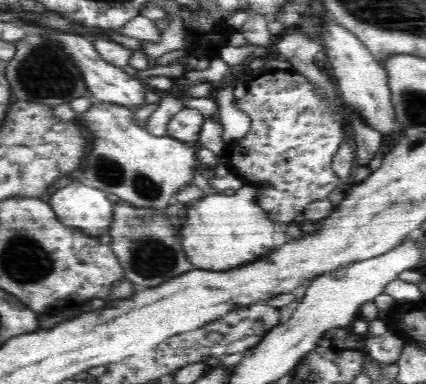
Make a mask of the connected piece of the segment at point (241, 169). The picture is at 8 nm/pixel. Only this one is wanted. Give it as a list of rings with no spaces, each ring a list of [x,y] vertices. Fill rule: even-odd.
[[[270,70],[263,76],[250,78],[246,85],[246,95],[235,99],[234,105],[237,110],[249,115],[251,130],[241,140],[225,142],[218,158],[227,160],[229,174],[239,176],[246,185],[257,190],[254,202],[271,221],[293,224],[294,218],[303,214],[313,202],[327,199],[337,186],[345,186],[344,181],[339,180],[332,169],[333,156],[345,140],[341,118],[333,115],[335,107],[317,96],[313,85],[309,84],[305,76],[301,78],[299,72]]]

